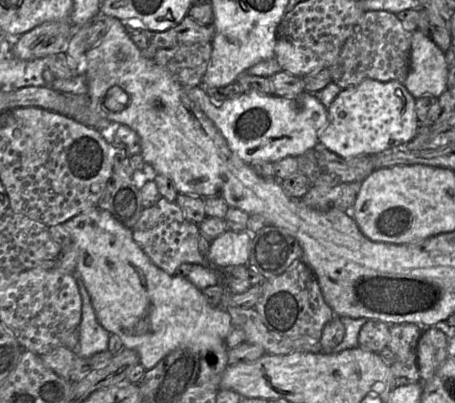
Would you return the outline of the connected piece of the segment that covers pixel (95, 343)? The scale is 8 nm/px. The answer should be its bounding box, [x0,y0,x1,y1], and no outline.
[72,271,110,358]

